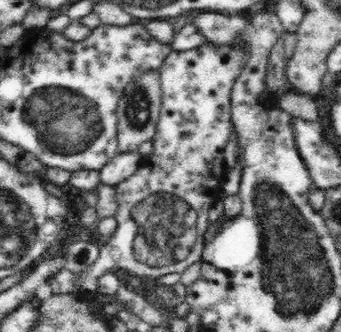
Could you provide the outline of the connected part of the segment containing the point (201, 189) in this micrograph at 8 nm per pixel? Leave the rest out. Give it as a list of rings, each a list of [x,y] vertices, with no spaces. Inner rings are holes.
[[[202,44],[196,49],[183,52],[170,51],[164,63],[158,67],[161,77],[162,106],[155,137],[152,137],[154,151],[147,157],[154,157],[154,165],[144,165],[115,186],[118,211],[118,229],[114,237],[99,247],[100,255],[88,269],[76,273],[80,291],[87,295],[97,295],[97,281],[110,269],[120,267],[138,277],[156,277],[168,273],[182,273],[192,263],[200,261],[204,250],[204,233],[208,227],[208,210],[214,207],[221,194],[228,169],[224,163],[224,151],[233,133],[231,121],[230,89],[236,75],[246,61],[240,46],[212,46]]]

